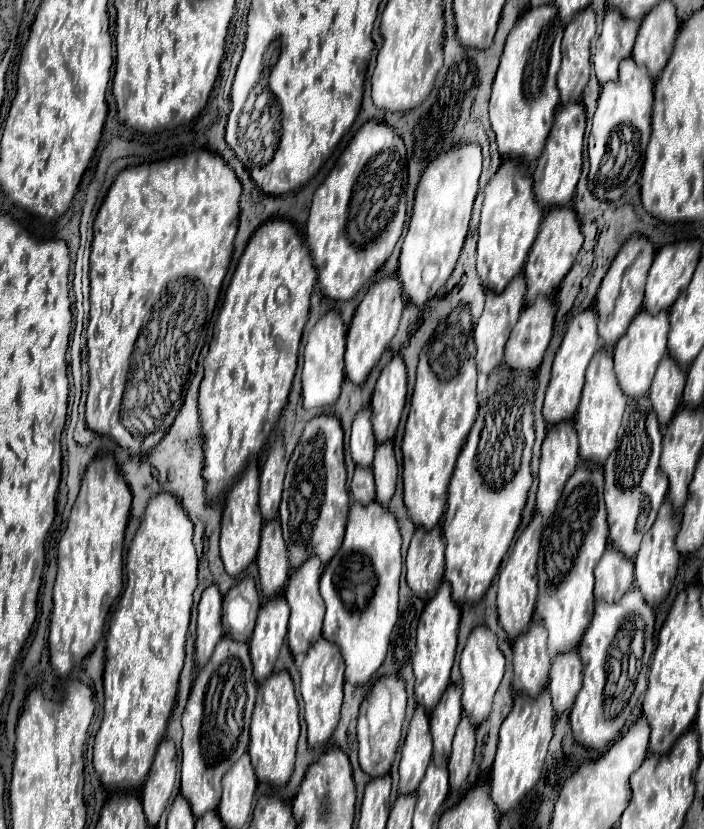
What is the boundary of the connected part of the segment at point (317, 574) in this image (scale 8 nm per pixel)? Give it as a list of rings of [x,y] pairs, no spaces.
[[[315,556],[309,558],[301,568],[297,568],[291,578],[289,584],[285,588],[285,600],[291,608],[291,618],[289,618],[289,632],[287,632],[287,640],[289,640],[289,648],[293,654],[305,654],[319,638],[321,638],[321,626],[323,626],[323,614],[325,614],[325,602],[319,594],[319,578],[321,578],[321,560],[317,560]]]

